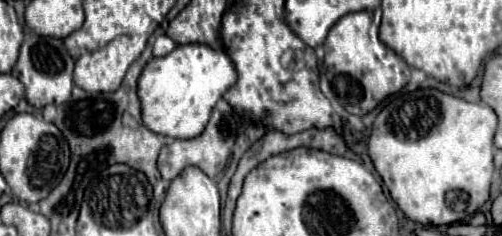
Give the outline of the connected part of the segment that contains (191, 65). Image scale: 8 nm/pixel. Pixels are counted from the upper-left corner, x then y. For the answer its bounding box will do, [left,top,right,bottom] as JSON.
[139,44,235,138]

